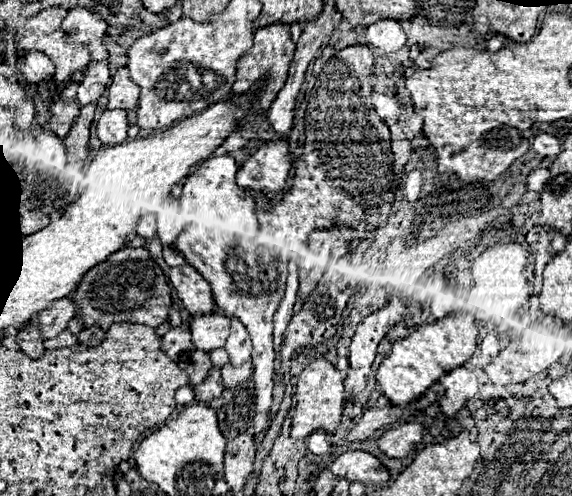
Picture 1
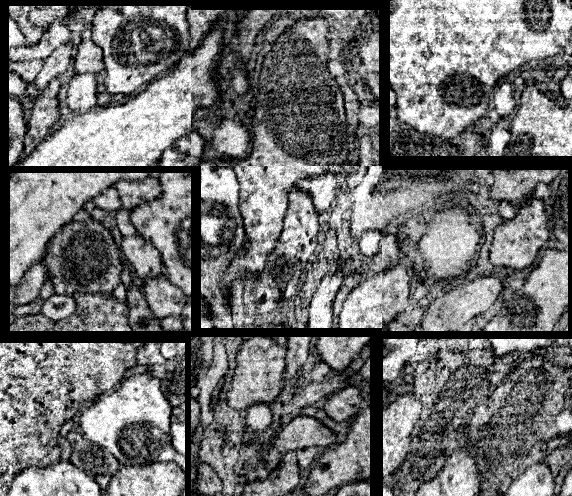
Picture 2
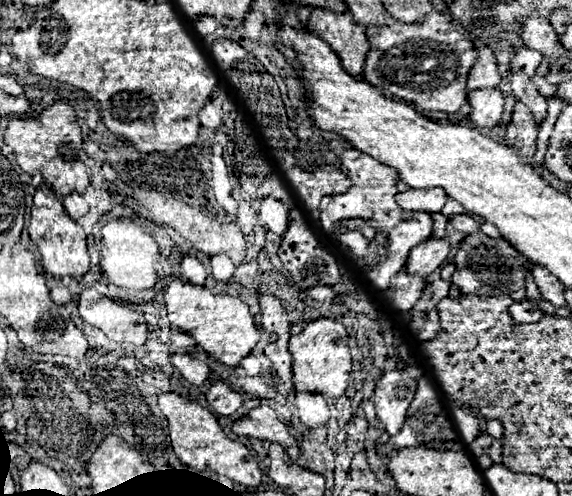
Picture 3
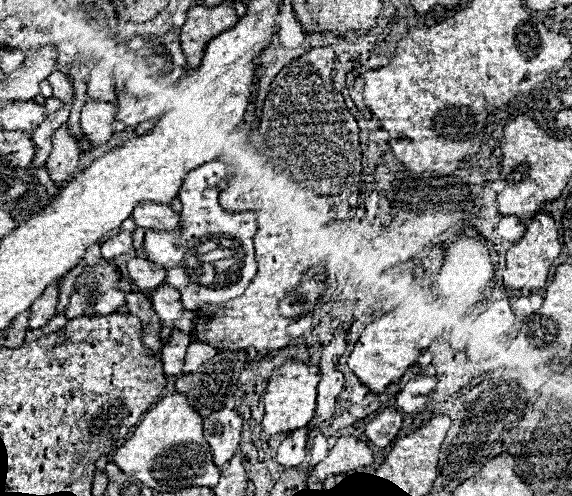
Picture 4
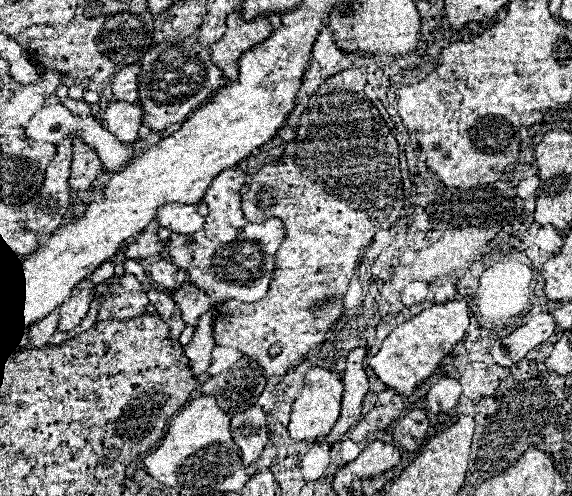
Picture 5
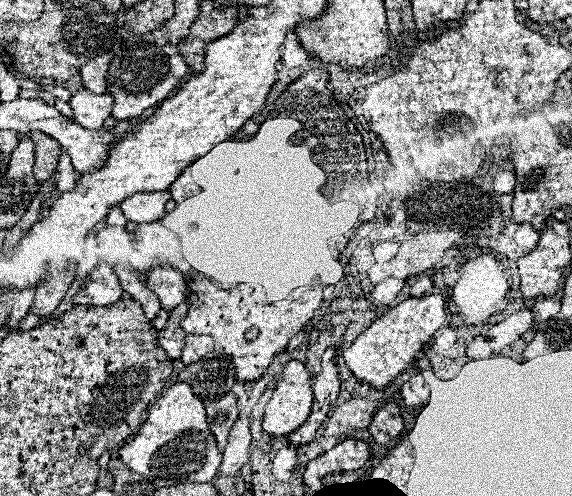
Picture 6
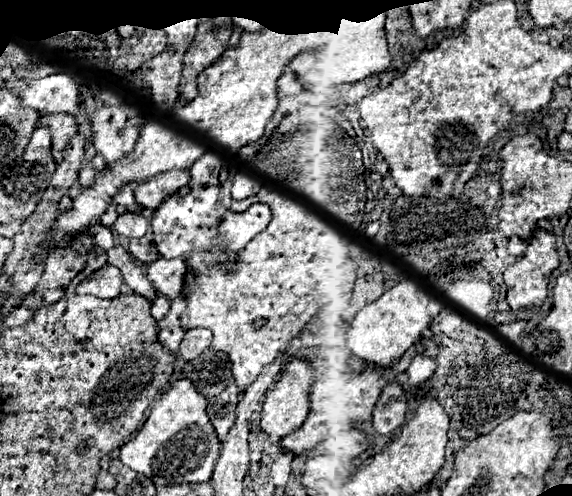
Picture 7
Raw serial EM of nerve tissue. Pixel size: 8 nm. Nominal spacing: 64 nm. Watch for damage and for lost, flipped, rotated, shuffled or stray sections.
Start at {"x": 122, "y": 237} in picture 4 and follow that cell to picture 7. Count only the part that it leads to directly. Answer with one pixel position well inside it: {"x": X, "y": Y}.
{"x": 129, "y": 225}

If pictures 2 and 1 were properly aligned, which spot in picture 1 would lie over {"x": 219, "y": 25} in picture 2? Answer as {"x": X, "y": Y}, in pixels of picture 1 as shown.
{"x": 274, "y": 61}

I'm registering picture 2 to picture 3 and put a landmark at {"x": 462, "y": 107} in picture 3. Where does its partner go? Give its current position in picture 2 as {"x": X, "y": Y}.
{"x": 106, "y": 87}

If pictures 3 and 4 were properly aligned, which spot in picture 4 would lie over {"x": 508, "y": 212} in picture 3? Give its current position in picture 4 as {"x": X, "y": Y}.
{"x": 74, "y": 235}

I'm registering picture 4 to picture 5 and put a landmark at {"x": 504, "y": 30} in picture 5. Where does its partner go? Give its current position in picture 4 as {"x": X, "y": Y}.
{"x": 469, "y": 20}

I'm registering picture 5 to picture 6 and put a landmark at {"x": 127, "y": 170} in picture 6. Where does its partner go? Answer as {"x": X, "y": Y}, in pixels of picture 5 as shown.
{"x": 163, "y": 177}

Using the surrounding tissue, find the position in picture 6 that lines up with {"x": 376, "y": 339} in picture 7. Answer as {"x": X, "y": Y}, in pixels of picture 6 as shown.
{"x": 370, "y": 363}

